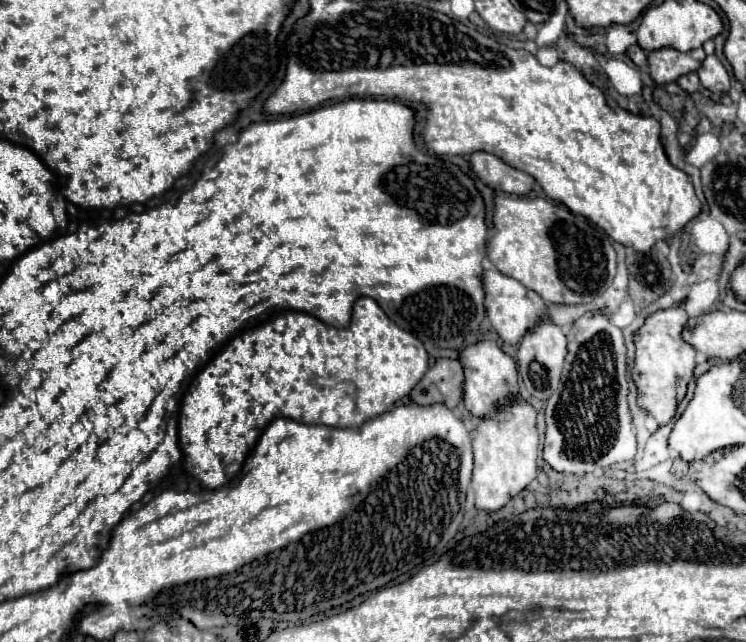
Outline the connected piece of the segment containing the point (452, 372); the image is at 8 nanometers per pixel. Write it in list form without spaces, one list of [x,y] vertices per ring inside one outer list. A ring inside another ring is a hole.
[[[436,360],[424,378],[410,392],[410,402],[418,406],[446,404],[450,410],[462,400],[464,374],[458,360]]]

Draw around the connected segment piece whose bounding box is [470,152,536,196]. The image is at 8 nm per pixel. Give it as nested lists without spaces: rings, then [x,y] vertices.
[[[474,152],[470,156],[470,168],[490,188],[494,190],[500,188],[502,192],[516,194],[516,196],[528,194],[532,186],[536,184],[534,178],[528,176],[526,172],[514,170],[512,166],[502,162],[498,156],[488,154],[488,152]]]

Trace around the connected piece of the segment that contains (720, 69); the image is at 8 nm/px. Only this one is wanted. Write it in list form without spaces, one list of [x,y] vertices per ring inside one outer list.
[[[706,56],[706,60],[698,68],[698,78],[700,84],[714,94],[726,94],[730,88],[730,76],[716,56]]]

